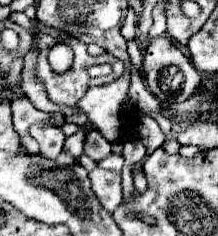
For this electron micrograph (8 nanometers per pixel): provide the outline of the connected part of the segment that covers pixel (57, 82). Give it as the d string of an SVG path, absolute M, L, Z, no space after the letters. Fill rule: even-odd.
M40 33L38 37L36 37L36 41L38 41L38 51L40 51L40 55L38 55L38 67L36 67L36 73L38 73L38 77L44 81L44 85L46 85L46 91L48 91L48 97L54 101L54 103L64 103L64 105L76 105L78 103L78 99L82 99L84 97L84 93L90 89L90 87L94 87L94 83L110 83L110 81L114 81L114 79L118 79L120 75L122 75L122 69L124 69L124 63L120 61L120 59L116 59L114 55L110 55L110 53L104 53L104 55L98 55L98 57L92 57L88 51L86 51L86 45L82 43L82 41L78 41L78 39L66 39L64 43L66 45L70 45L72 49L74 49L74 65L72 65L72 69L70 71L66 71L64 75L56 75L52 69L50 69L50 65L48 65L48 51L50 51L50 47L46 47L46 35L44 33ZM94 63L110 63L112 65L112 73L110 75L104 75L104 77L88 77L88 67L90 65L94 65Z

